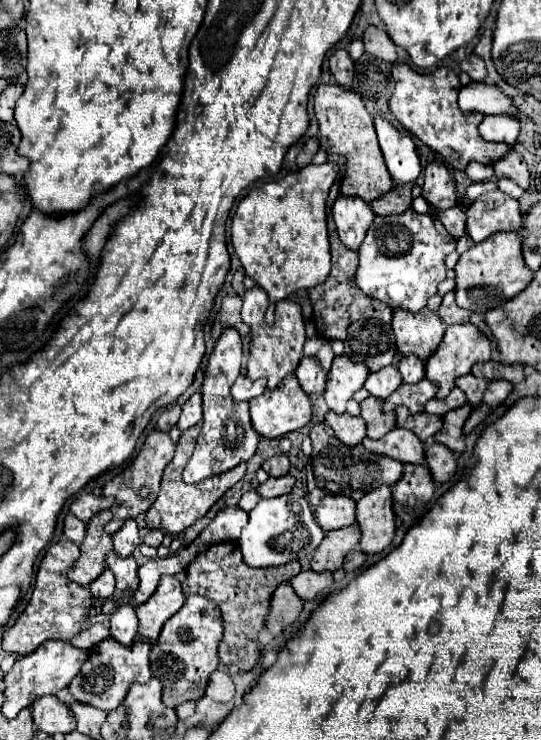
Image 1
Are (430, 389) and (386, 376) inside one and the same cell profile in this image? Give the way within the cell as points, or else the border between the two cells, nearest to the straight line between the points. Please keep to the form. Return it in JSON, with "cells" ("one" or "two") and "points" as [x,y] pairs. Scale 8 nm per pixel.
{"cells":"two","points":[[384,400],[387,400],[391,396],[391,393],[393,393],[393,391],[396,391],[397,387],[400,387],[403,382]]}

